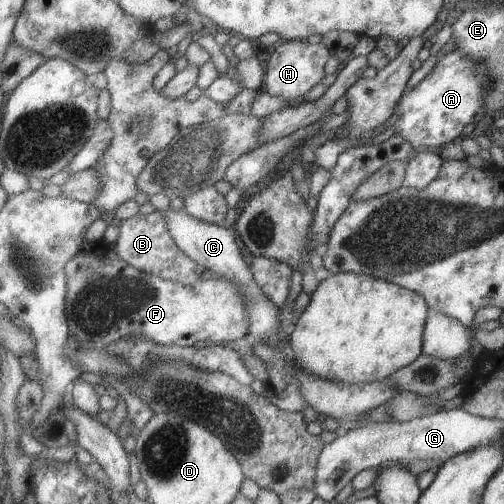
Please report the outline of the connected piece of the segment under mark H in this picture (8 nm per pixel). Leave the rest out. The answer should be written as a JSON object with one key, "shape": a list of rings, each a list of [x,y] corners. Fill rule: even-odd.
{"shape":[[[280,40],[268,53],[267,70],[261,91],[270,95],[281,96],[290,102],[290,106],[299,104],[299,96],[315,86],[325,75],[323,65],[330,57],[329,51],[322,42],[309,43],[303,40]]]}

